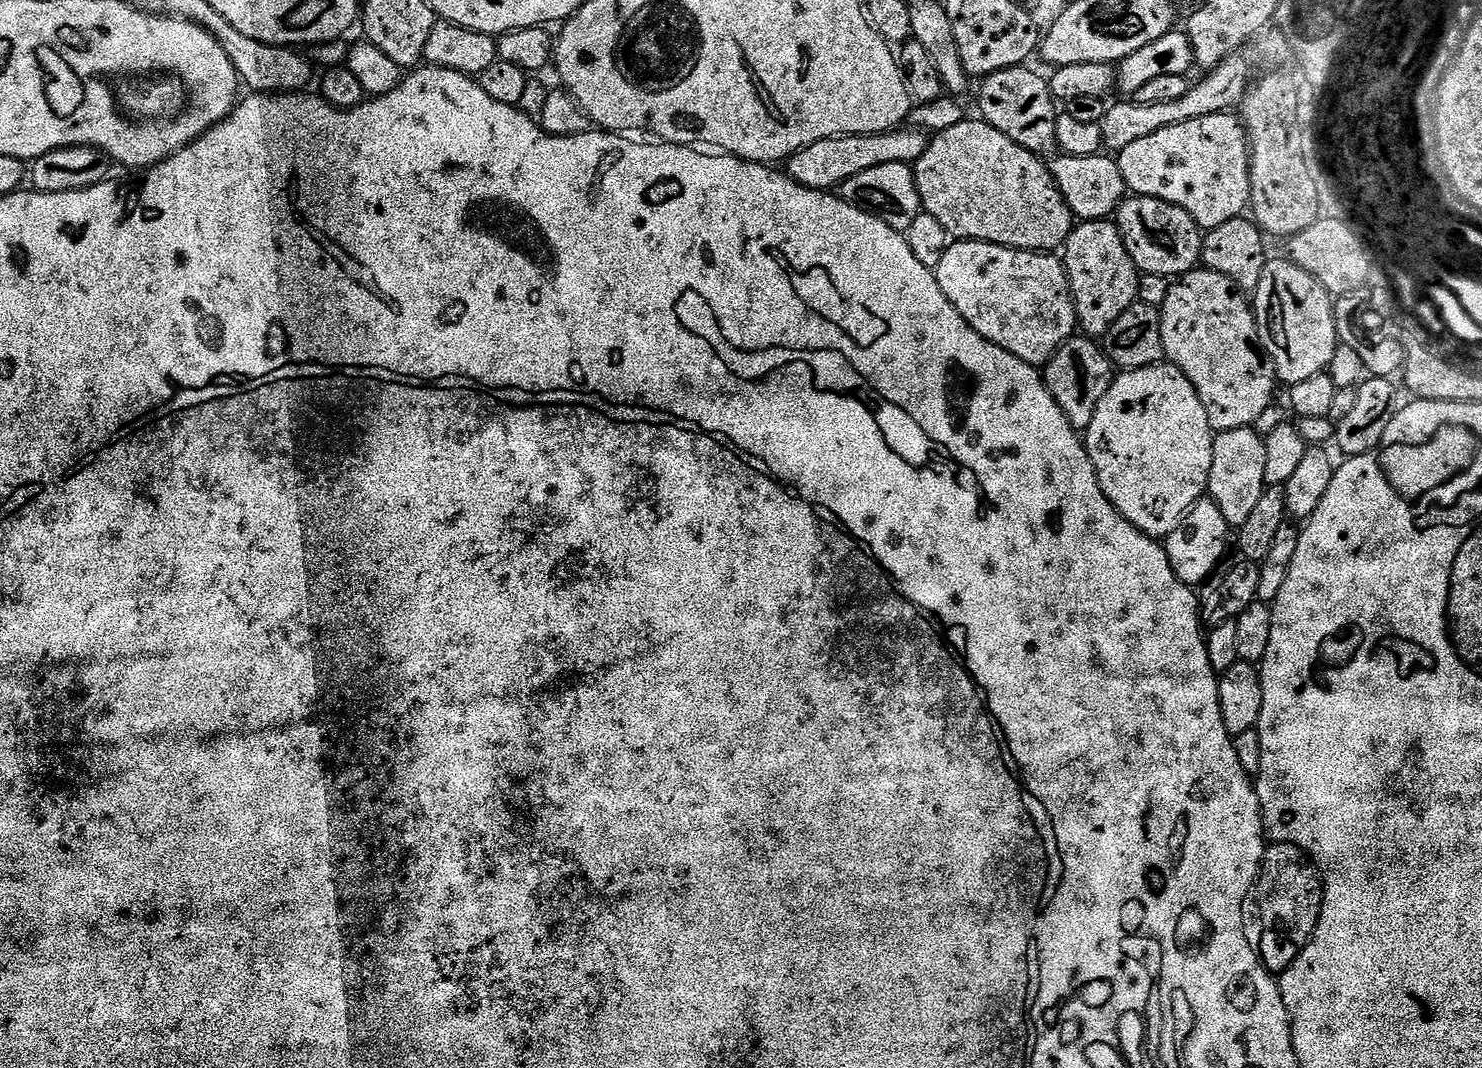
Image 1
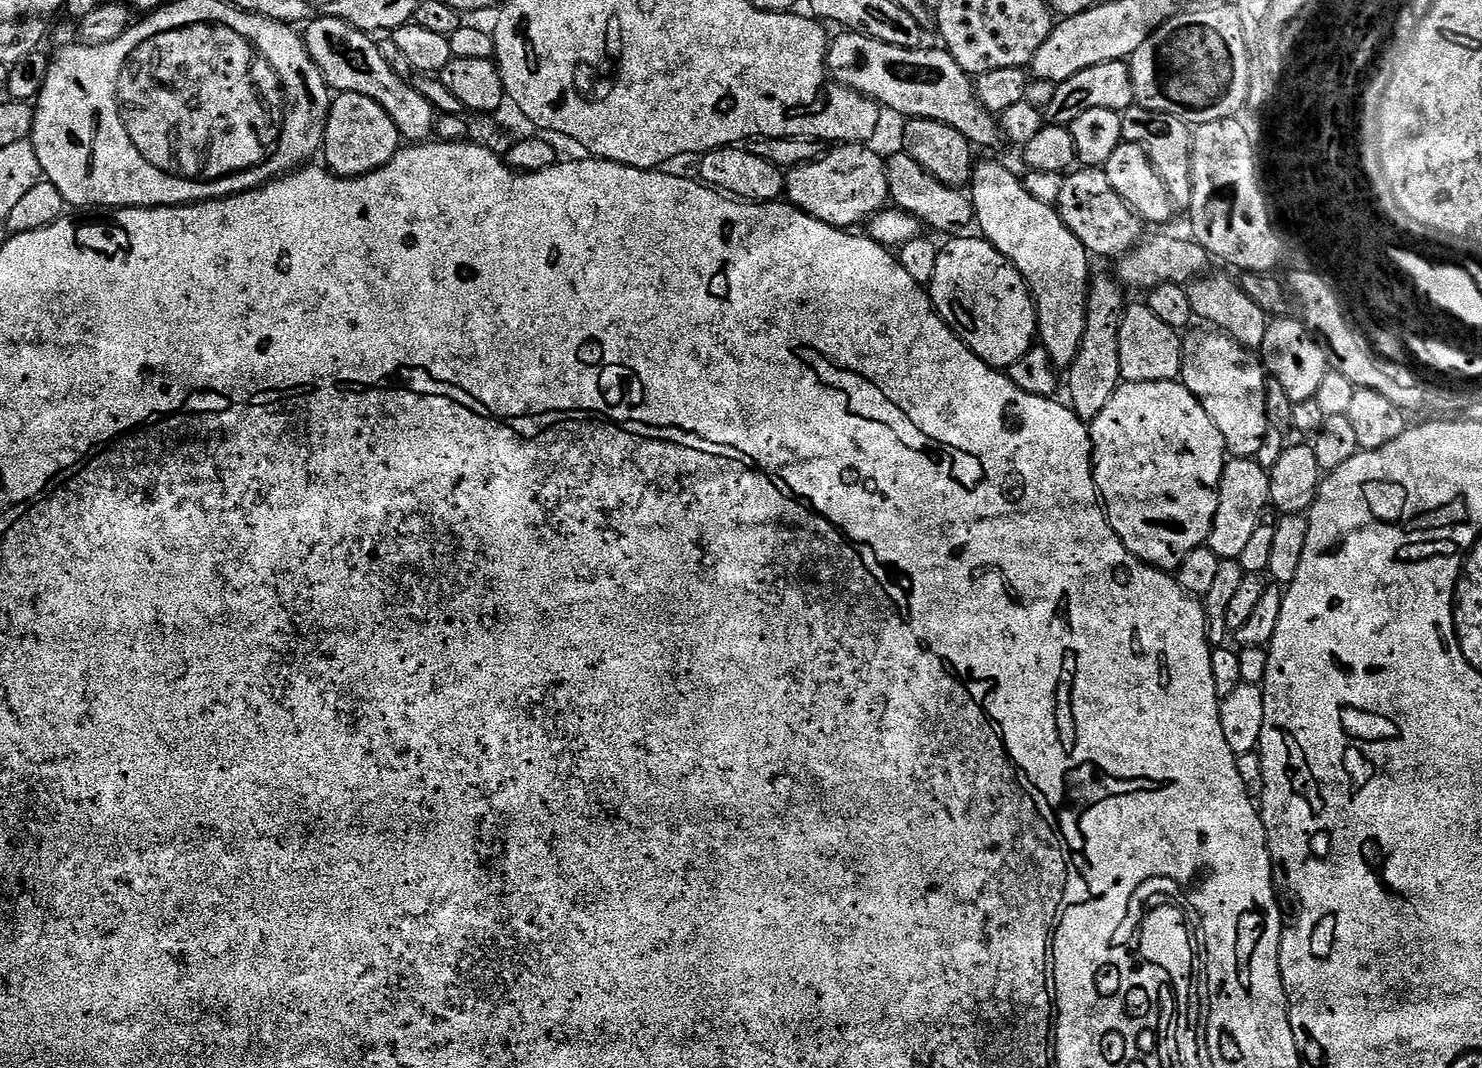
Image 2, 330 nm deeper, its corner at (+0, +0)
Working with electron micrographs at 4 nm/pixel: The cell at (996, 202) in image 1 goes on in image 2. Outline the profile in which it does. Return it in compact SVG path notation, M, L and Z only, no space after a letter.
M897 150L891 157L887 157L888 165L888 194L891 203L895 207L901 208L904 212L921 220L923 225L937 228L940 232L952 232L964 230L969 223L974 220L972 211L972 201L959 188L951 188L949 184L944 184L938 178L934 178L925 168L918 166L914 158L910 158L908 153Z

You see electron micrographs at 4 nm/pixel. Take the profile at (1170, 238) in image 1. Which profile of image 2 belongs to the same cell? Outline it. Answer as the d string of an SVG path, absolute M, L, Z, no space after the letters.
M1080 166L1069 171L1063 180L1064 185L1061 186L1056 200L1054 199L1054 207L1062 222L1066 222L1066 226L1076 235L1078 242L1082 242L1089 254L1093 257L1119 258L1140 243L1146 232L1144 221L1118 195L1114 186L1110 186L1106 174L1101 169Z

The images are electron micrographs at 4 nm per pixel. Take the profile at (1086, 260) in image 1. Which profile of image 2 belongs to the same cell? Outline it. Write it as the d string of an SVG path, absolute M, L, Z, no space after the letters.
M1115 275L1091 277L1088 285L1088 309L1086 310L1086 330L1082 334L1082 346L1071 368L1067 369L1068 392L1072 395L1071 407L1078 418L1090 422L1110 402L1110 398L1120 387L1120 363L1118 362L1118 334L1126 307L1125 289Z

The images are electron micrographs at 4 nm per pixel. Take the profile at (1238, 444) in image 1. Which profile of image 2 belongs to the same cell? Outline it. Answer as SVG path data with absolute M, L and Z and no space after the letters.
M1232 458L1225 463L1224 473L1220 479L1220 493L1218 494L1218 510L1214 514L1212 533L1208 535L1206 547L1221 561L1239 561L1242 550L1246 550L1247 543L1254 535L1254 530L1262 523L1260 516L1264 507L1269 507L1270 482L1269 469L1263 468L1254 458Z

